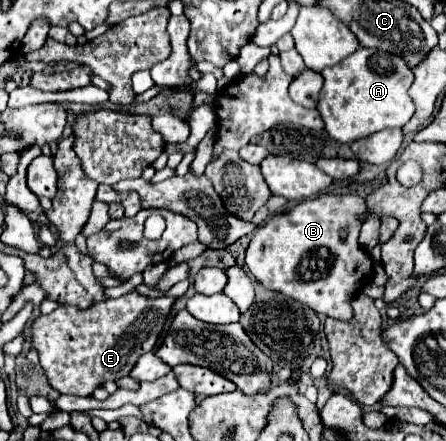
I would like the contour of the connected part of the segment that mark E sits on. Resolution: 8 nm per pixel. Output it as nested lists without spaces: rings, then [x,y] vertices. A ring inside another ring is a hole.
[[[126,293],[118,299],[106,299],[94,303],[86,311],[80,311],[70,305],[60,305],[52,313],[40,315],[38,319],[32,321],[30,347],[38,353],[40,365],[46,371],[48,381],[56,391],[60,391],[62,395],[92,395],[94,389],[100,387],[104,381],[118,381],[126,377],[134,367],[136,359],[154,349],[172,303],[174,303],[172,297],[148,299],[138,293]]]

